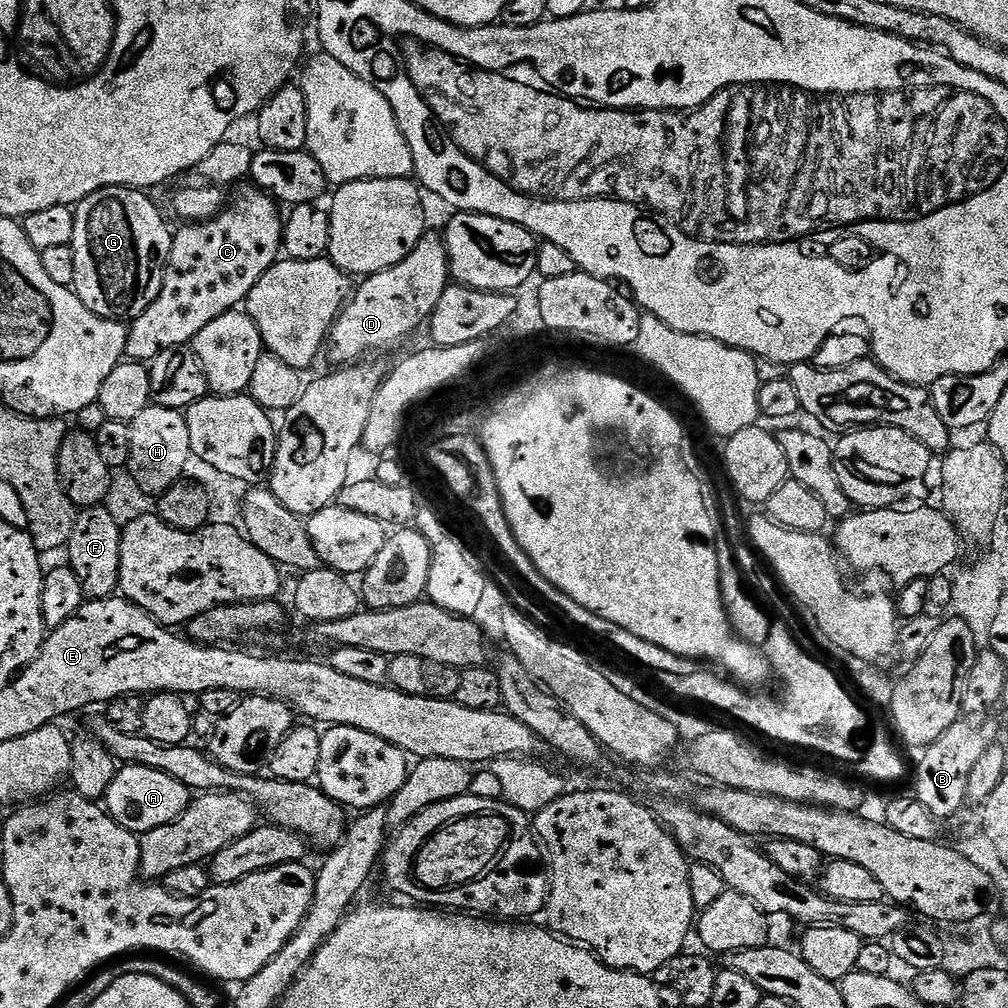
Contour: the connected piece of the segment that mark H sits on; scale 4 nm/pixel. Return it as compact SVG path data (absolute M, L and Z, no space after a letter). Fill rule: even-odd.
M152 404L138 418L130 421L130 462L127 471L131 473L137 489L144 492L148 498L159 497L161 492L170 490L170 486L180 483L184 472L188 468L188 460L193 459L190 450L190 430L186 430L186 418L184 412L178 408L163 408Z

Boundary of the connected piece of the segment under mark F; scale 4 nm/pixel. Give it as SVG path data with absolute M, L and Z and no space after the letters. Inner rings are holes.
M106 506L81 508L66 545L67 567L78 578L88 600L106 600L117 595L120 587L120 563L122 562L122 526L114 522Z

